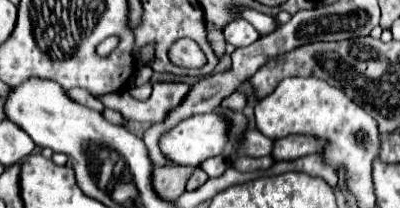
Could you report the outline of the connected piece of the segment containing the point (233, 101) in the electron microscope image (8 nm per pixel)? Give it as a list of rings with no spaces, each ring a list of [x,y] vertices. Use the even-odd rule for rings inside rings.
[[[240,91],[232,93],[230,97],[226,97],[222,101],[222,109],[230,109],[230,111],[242,111],[244,105],[246,105],[246,95],[240,93]]]

